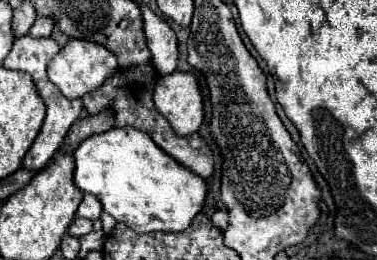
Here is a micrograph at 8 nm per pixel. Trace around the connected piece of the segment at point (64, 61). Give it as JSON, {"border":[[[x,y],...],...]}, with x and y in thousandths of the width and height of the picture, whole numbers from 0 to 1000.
{"border":[[[188,154],[156,200],[156,215],[146,215],[130,238],[130,308],[167,354],[178,385],[199,385],[199,377],[220,377],[231,354],[268,338],[279,308],[310,285],[310,269],[316,269],[316,246],[284,185],[247,162],[225,162],[225,154]]]}

